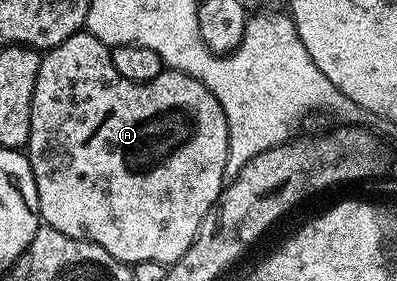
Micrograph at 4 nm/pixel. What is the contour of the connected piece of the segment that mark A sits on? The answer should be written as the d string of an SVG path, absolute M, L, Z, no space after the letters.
M72 32L62 40L56 41L51 48L48 54L42 55L39 64L39 75L35 81L31 107L31 134L27 137L25 147L27 159L31 161L31 171L39 197L38 213L46 225L66 234L79 233L86 236L99 246L104 246L114 258L124 264L135 264L143 259L166 264L174 263L189 248L202 218L225 189L223 169L227 163L227 121L221 104L192 74L186 74L184 70L165 68L150 80L134 81L126 78L121 72L117 72L108 46L100 38L94 38L90 32Z

